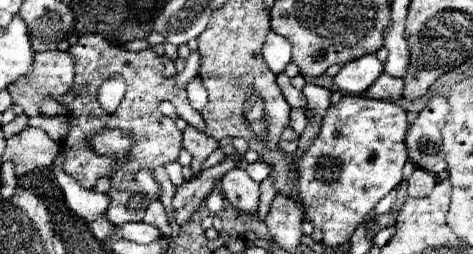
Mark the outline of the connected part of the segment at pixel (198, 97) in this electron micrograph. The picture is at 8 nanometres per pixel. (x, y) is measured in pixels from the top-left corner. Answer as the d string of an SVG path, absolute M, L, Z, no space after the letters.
M199 76L191 78L189 84L187 84L187 94L189 94L189 102L191 106L201 112L205 106L207 106L207 90L203 86L203 82L199 80Z

